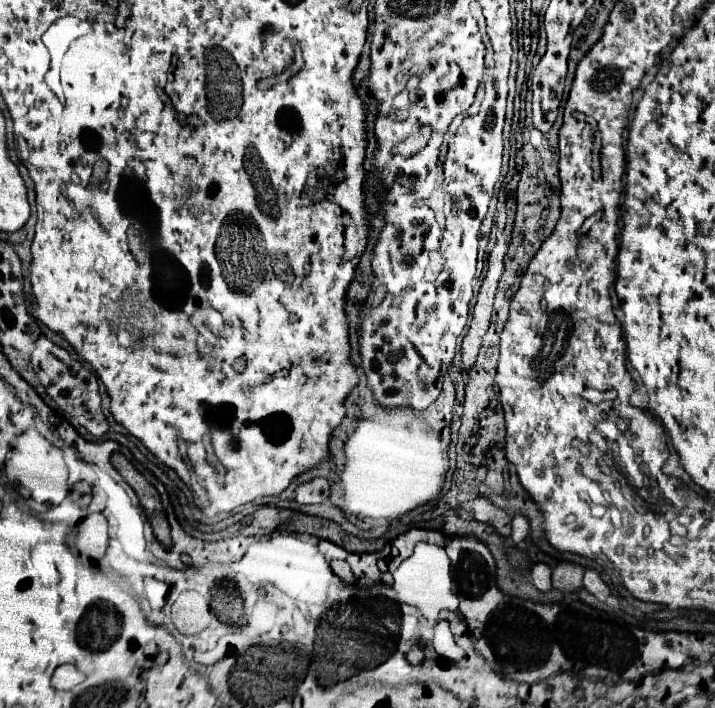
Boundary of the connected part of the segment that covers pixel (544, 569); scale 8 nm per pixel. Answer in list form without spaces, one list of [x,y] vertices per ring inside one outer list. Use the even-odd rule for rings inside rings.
[[[539,562],[539,564],[533,566],[531,578],[533,578],[533,584],[535,584],[541,592],[547,592],[547,590],[551,588],[551,568],[549,568],[545,562]]]

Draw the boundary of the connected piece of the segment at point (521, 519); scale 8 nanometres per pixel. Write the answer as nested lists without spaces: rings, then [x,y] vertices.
[[[515,514],[511,538],[513,538],[515,542],[521,542],[521,540],[527,538],[527,534],[529,534],[529,518],[527,518],[525,514]]]

